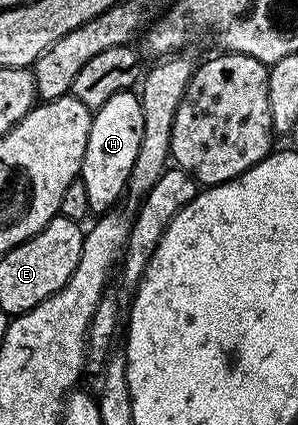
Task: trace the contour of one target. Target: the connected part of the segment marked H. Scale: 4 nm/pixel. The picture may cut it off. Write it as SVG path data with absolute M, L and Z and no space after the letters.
M134 90L113 93L105 105L94 108L81 172L92 212L106 213L112 210L118 204L115 202L119 194L127 191L127 178L131 175L133 161L137 161L142 136L143 101Z

